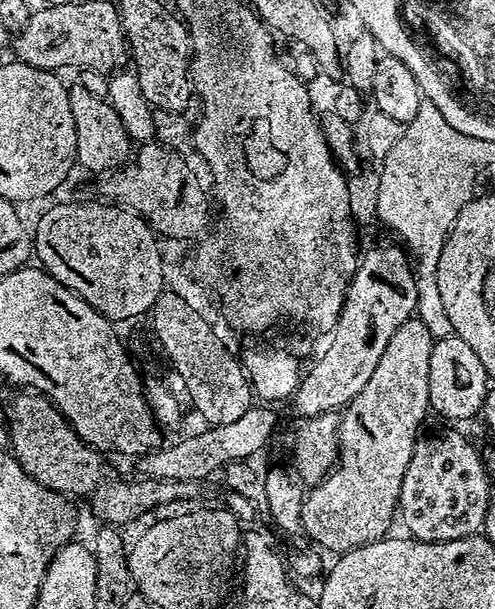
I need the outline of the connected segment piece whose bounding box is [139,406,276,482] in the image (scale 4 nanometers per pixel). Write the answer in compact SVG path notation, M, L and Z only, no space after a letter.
M253 406L246 410L238 422L218 424L205 427L205 432L176 444L173 448L165 447L149 454L139 461L139 475L153 480L195 480L204 482L207 476L212 476L223 470L232 461L251 461L272 440L276 432L276 412L272 406Z

